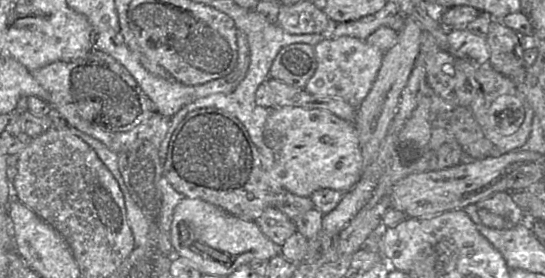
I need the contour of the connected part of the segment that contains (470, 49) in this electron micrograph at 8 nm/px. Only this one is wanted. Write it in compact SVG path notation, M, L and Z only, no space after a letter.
M466 28L448 30L448 52L459 59L468 59L476 65L489 65L490 52L486 41L486 37L478 36Z

